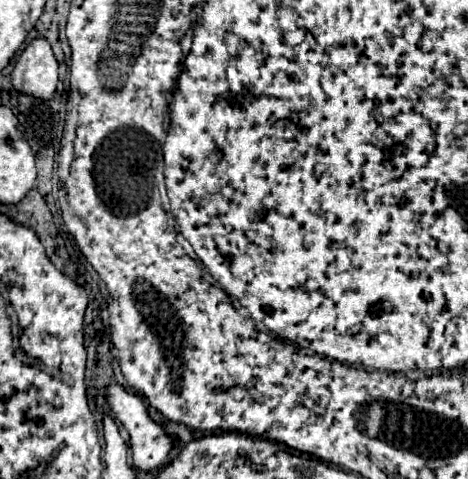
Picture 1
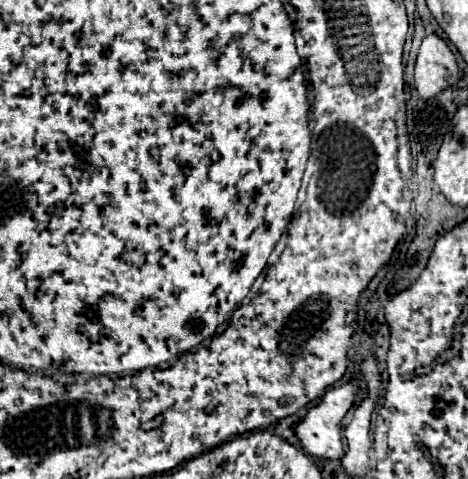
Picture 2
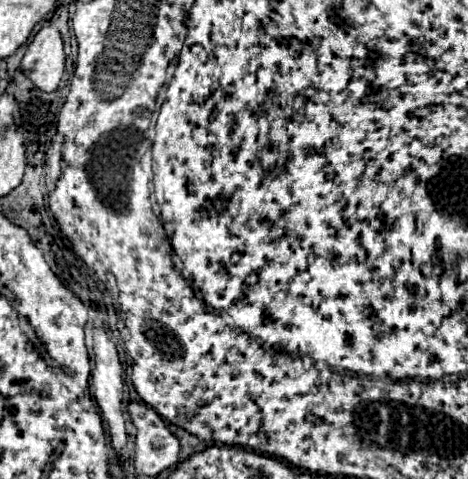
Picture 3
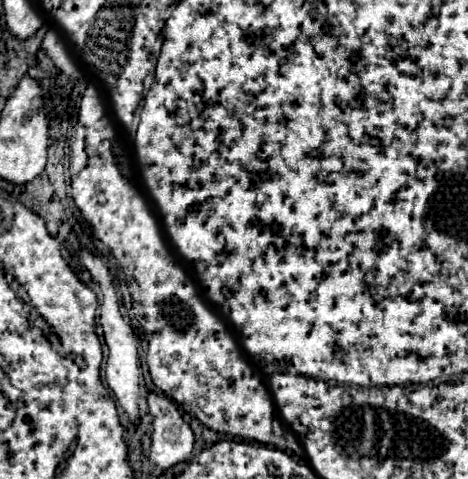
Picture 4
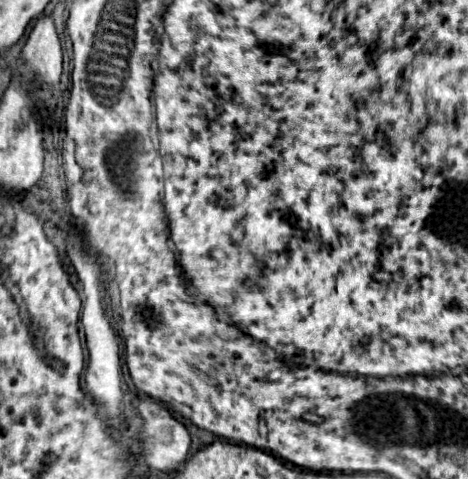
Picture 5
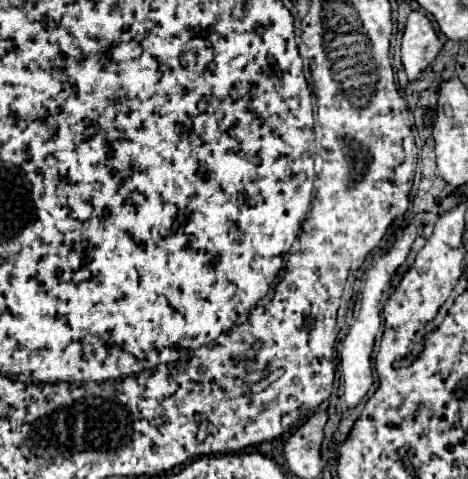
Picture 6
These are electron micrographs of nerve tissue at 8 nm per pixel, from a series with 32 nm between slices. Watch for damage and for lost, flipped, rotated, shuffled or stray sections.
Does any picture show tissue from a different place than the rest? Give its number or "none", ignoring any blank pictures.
none

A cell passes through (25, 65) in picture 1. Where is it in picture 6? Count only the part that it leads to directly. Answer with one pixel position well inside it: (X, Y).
(419, 45)

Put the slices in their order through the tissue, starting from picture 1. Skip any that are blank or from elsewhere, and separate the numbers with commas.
1, 2, 3, 4, 5, 6

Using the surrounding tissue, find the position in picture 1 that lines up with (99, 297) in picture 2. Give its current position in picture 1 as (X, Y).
(367, 294)

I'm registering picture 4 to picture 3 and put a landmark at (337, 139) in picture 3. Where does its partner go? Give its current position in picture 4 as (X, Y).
(329, 147)

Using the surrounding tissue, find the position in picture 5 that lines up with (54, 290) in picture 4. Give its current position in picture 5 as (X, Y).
(45, 292)

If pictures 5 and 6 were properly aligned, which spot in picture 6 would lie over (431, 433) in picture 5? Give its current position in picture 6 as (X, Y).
(66, 438)

